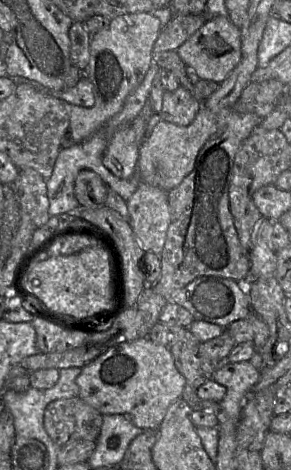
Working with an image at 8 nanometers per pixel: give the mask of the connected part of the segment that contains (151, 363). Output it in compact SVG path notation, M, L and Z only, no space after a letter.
M145 337L109 348L82 368L76 383L79 386L78 397L102 415L129 415L135 426L147 430L159 428L170 405L182 397L186 379L177 369L170 349L152 341L149 337Z

